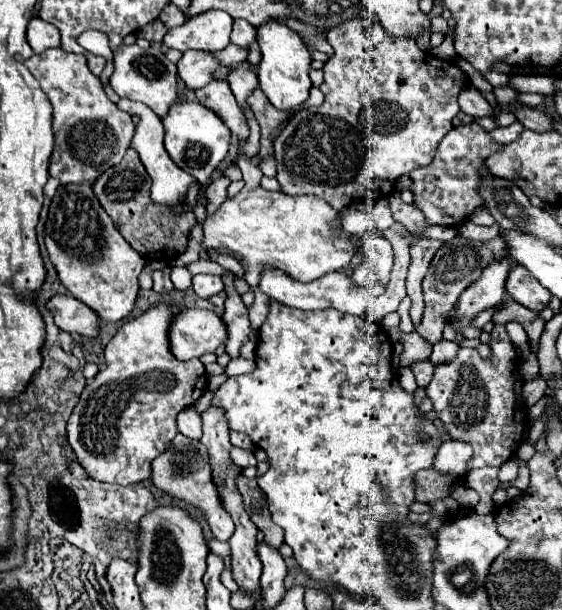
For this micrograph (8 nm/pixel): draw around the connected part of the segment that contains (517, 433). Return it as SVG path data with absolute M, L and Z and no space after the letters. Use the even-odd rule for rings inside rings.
M495 325L491 331L491 357L483 359L475 349L459 349L457 357L449 363L435 365L435 373L431 383L427 385L427 397L433 403L433 411L439 415L439 419L445 425L445 431L455 441L465 441L473 447L471 467L499 467L509 457L515 455L515 449L519 447L525 425L527 425L527 407L521 397L521 373L519 373L519 361L517 351L507 335L505 325Z

